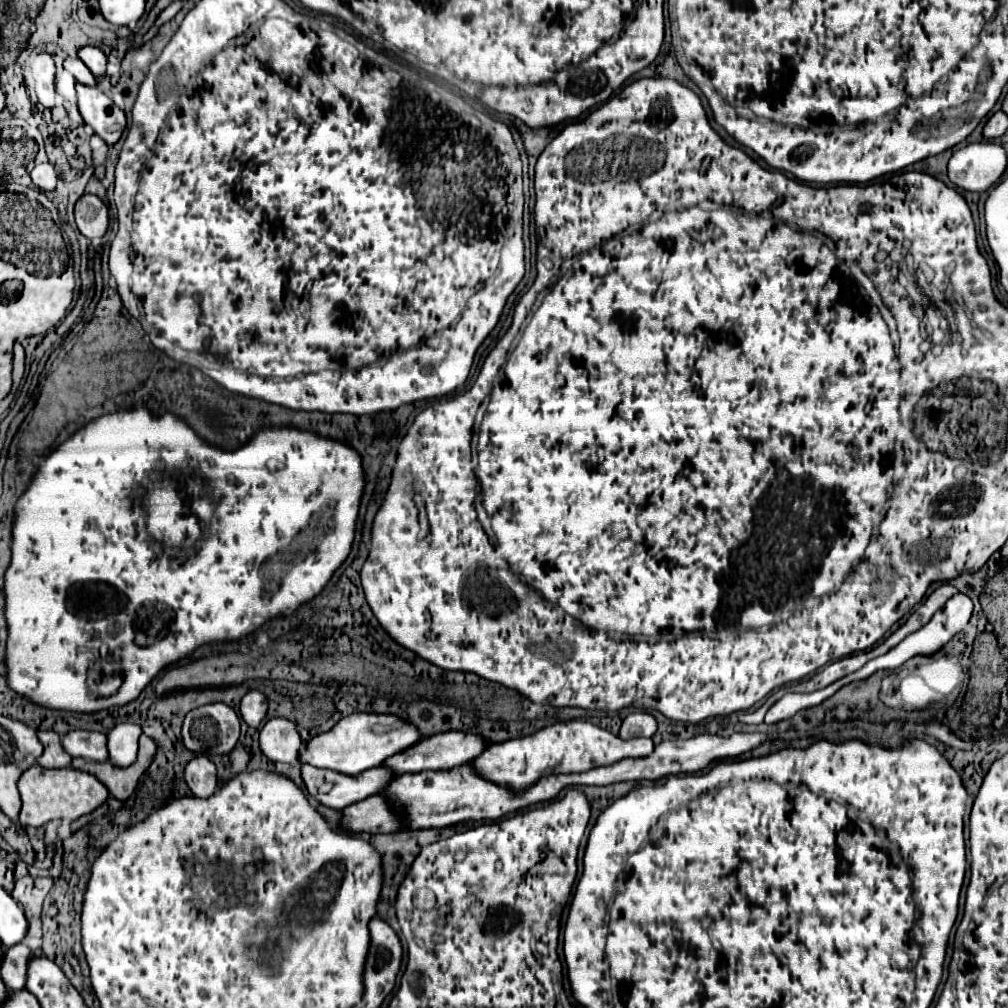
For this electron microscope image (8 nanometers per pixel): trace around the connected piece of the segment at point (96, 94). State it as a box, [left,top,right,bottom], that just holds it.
[77,84,125,146]

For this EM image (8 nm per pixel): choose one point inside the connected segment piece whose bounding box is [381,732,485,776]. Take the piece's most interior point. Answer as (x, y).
(445, 751)

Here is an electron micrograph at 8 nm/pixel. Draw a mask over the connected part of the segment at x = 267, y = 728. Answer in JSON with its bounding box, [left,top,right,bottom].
[259,718,301,764]

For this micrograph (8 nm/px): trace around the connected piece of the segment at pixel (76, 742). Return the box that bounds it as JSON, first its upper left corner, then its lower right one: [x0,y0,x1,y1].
[63,730,109,762]

